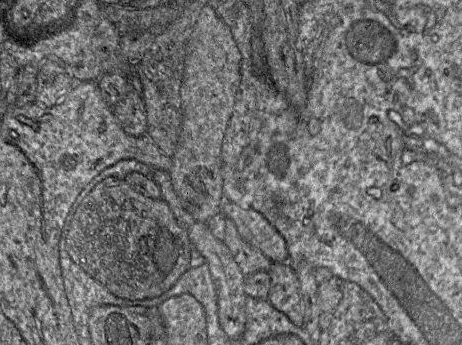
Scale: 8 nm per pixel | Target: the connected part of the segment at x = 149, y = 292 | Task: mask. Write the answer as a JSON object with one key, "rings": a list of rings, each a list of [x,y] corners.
{"rings":[[[107,177],[99,182],[78,206],[66,239],[72,261],[119,298],[151,299],[166,292],[190,268],[191,243],[168,204],[134,190],[124,179]]]}

